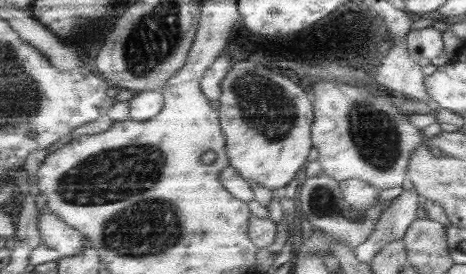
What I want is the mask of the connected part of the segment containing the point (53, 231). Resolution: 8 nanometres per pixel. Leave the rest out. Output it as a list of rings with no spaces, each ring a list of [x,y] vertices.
[[[47,208],[42,210],[39,224],[43,244],[58,250],[62,258],[78,255],[89,245],[89,239],[81,231],[62,221]]]

